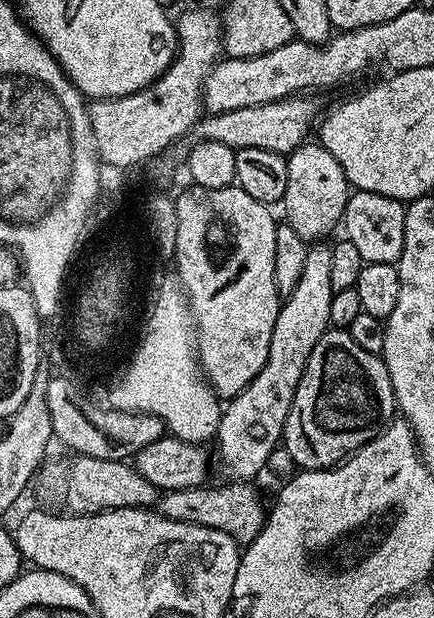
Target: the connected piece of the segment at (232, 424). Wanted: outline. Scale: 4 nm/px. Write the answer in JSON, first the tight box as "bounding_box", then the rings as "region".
{"bounding_box":[214,246,332,482],"region":[[[324,246],[309,247],[298,286],[294,286],[289,296],[283,297],[278,322],[274,322],[274,334],[270,334],[270,354],[266,354],[266,366],[258,370],[255,378],[237,396],[231,397],[223,405],[214,440],[220,443],[220,472],[225,481],[252,482],[260,471],[263,473],[267,469],[270,454],[281,443],[284,435],[286,418],[290,414],[298,382],[302,382],[306,362],[314,346],[318,346],[318,338],[322,338],[332,324],[332,250],[328,246],[320,247]]]}

